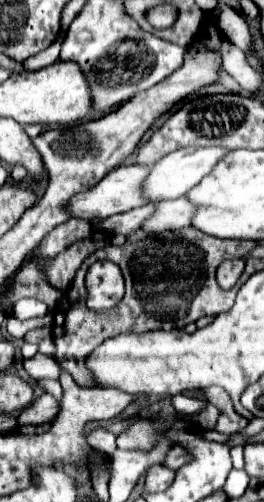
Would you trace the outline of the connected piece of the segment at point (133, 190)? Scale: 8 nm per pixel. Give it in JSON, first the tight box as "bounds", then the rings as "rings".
{"bounds":[68,164,150,220],"rings":[[[124,164],[114,168],[94,188],[74,196],[68,202],[68,214],[74,218],[92,220],[92,218],[108,218],[120,212],[128,212],[136,206],[148,204],[148,200],[144,200],[144,194],[140,192],[140,184],[144,182],[144,176],[148,176],[148,172],[150,172],[150,166],[140,166],[140,164]]]}

